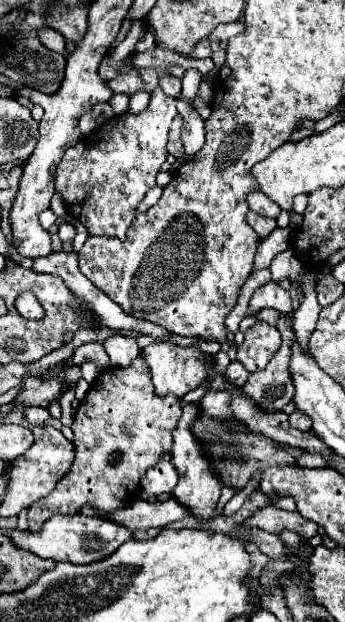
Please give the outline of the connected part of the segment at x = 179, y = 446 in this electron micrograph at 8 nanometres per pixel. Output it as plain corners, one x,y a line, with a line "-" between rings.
195,403
183,405
183,415
179,419
179,425
173,429
171,463
179,473
179,481
177,481
175,489
171,491
171,497
175,501
179,501
183,507
187,507
193,517
203,519
203,521
211,521
215,515
215,507
217,507
217,499
221,495
221,489
219,489
219,481
215,481
215,477
211,477
211,469
207,467
207,459
203,457
203,449
199,449
199,441
195,441
195,435
191,433
191,421
195,421
197,411
199,409
195,409

